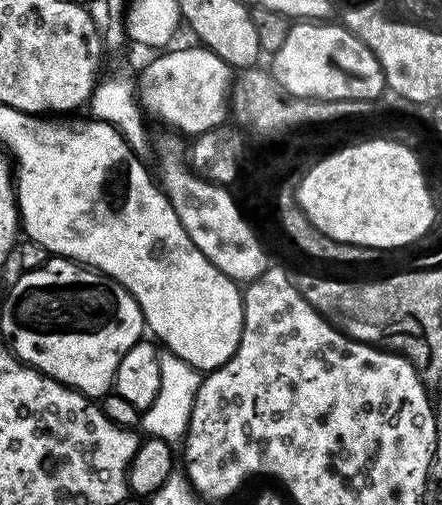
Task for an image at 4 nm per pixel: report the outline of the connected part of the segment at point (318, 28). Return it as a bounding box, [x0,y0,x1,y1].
[273,24,385,100]

